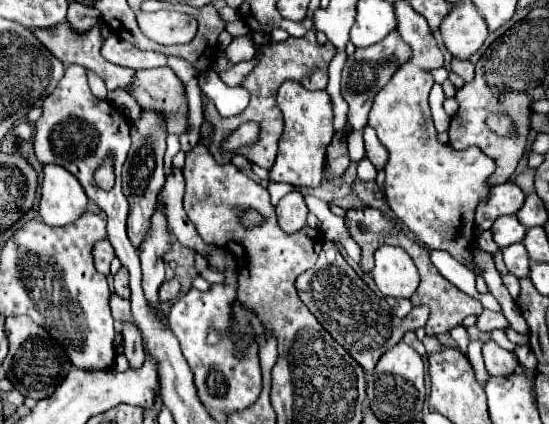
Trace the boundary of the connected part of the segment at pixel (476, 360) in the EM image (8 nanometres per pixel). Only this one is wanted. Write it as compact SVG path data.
M481 340L470 342L467 352L467 357L473 367L476 379L481 386L484 386L489 378L482 356L483 344L484 342Z

